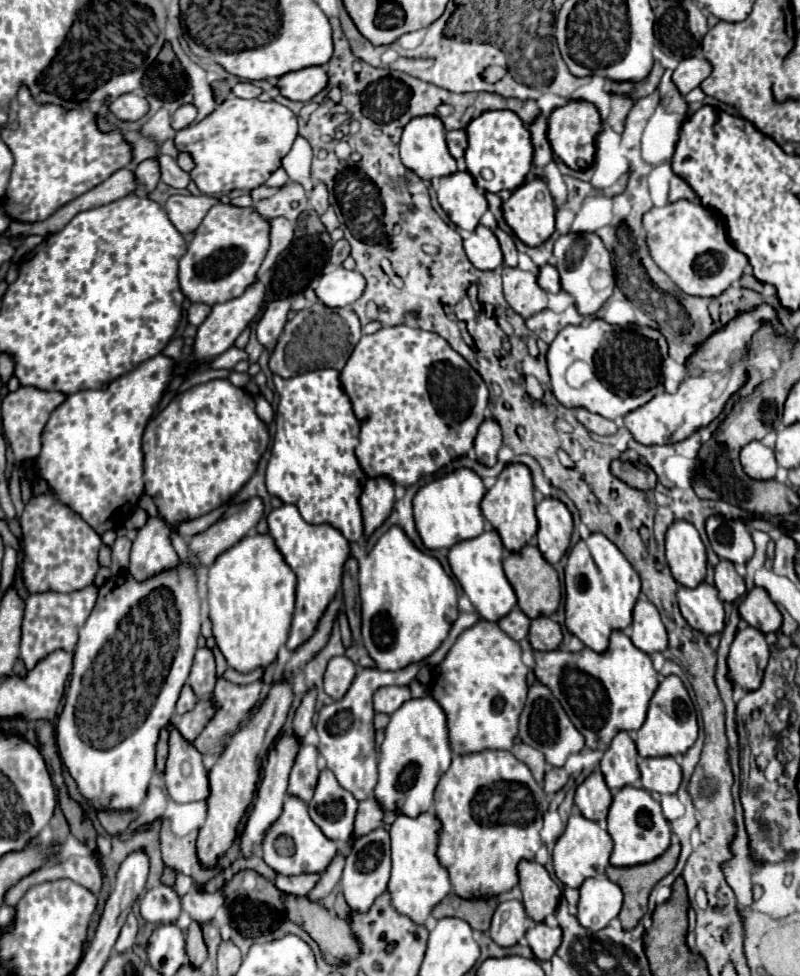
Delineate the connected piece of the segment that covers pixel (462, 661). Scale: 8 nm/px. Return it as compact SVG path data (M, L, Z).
M480 620L472 628L464 630L456 644L448 650L446 658L438 666L438 676L430 688L430 696L442 706L448 722L450 748L454 754L474 754L482 750L510 750L518 736L518 718L522 714L528 694L528 668L522 662L522 650L508 634L500 630L496 622Z

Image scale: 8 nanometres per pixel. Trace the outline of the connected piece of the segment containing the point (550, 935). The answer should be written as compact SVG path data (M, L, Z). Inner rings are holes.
M540 922L526 932L526 940L538 960L550 960L562 942L562 930Z

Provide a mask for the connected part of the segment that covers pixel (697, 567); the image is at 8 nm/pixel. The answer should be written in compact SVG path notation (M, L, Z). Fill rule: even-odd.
M674 520L666 530L666 560L678 584L694 588L704 580L706 548L690 522Z

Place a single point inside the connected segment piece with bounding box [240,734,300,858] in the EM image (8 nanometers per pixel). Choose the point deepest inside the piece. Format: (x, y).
(267, 807)

